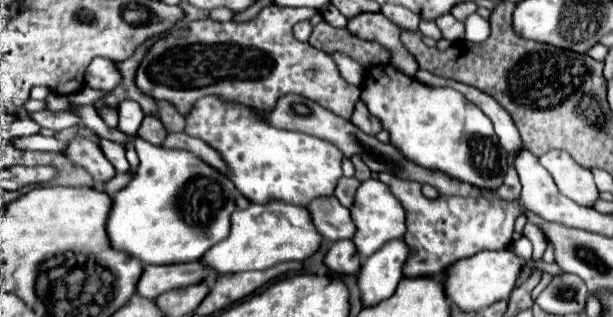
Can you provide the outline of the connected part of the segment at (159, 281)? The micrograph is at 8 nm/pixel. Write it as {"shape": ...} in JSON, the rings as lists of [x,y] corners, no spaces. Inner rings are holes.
{"shape":[[[200,260],[172,266],[146,266],[138,282],[138,294],[154,300],[168,290],[200,284],[202,280],[212,280],[214,276],[216,274],[212,274],[212,270],[204,270],[204,266],[200,266]]]}

